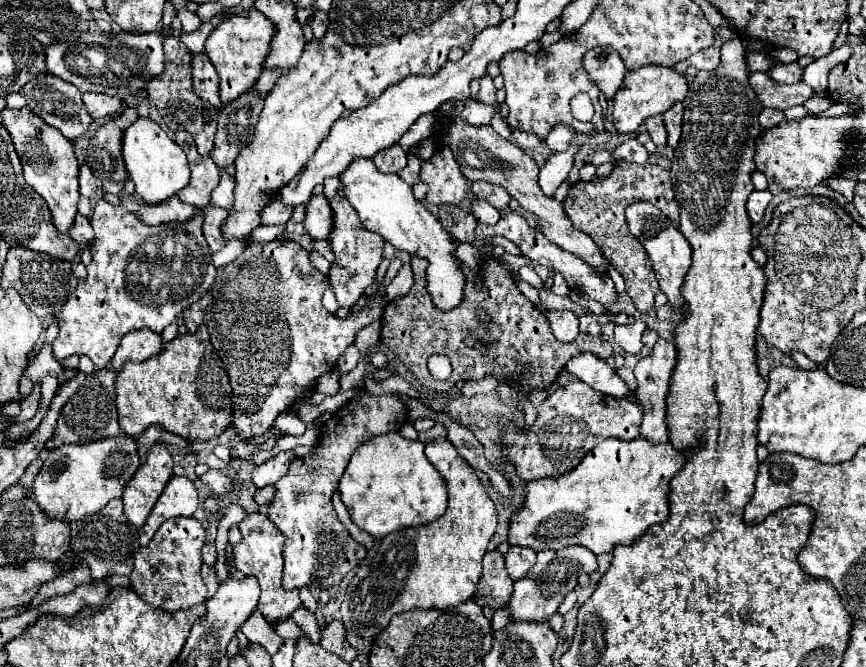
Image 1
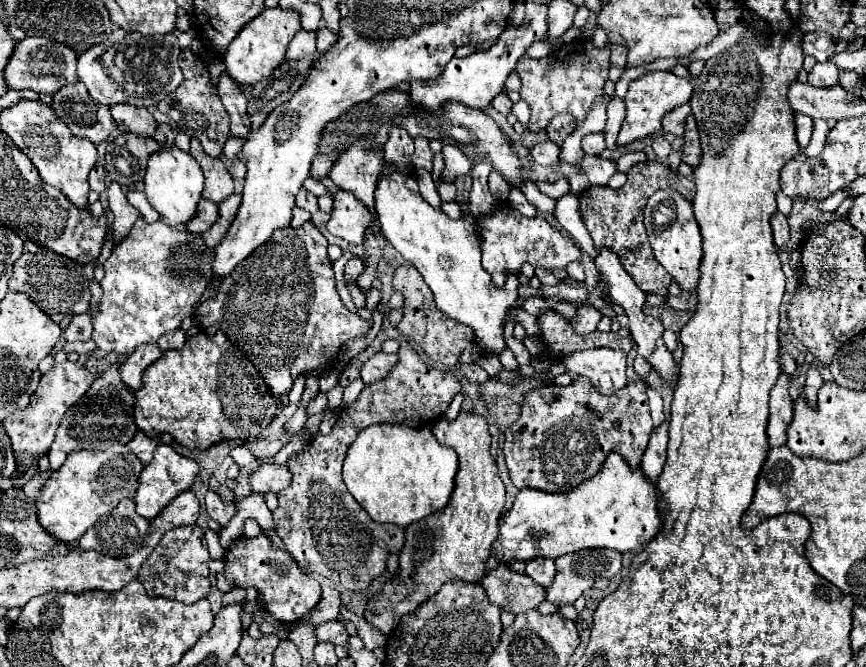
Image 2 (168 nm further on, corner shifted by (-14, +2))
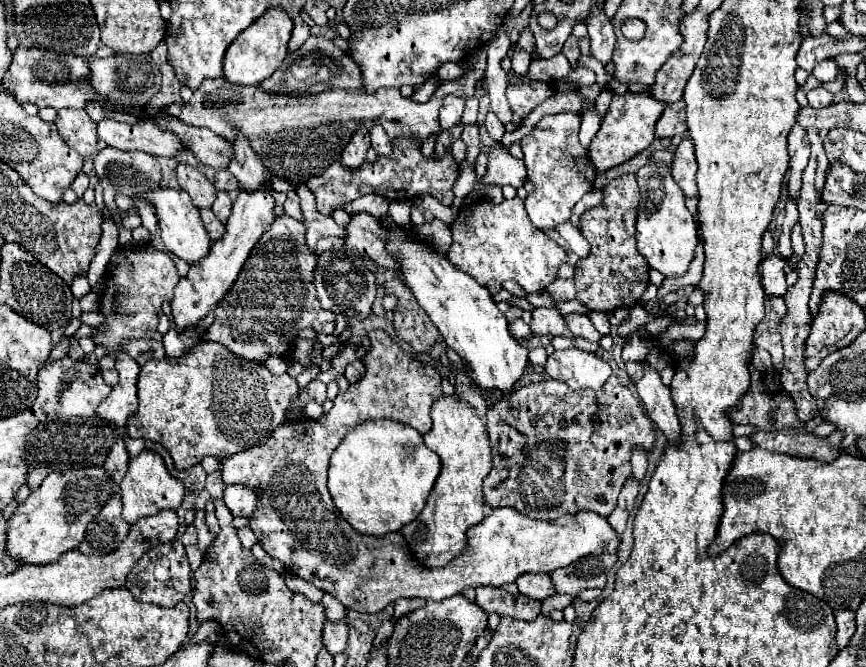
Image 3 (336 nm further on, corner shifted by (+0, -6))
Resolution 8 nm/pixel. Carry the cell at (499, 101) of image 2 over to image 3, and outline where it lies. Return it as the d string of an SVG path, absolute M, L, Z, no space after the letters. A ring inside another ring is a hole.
M489 111L487 113L487 119L485 119L485 127L487 127L487 133L491 135L491 139L493 141L501 141L501 137L505 135L505 125L495 117L495 113L493 111Z

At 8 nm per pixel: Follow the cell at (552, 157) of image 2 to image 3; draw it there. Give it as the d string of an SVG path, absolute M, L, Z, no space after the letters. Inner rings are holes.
M495 145L491 147L489 151L489 163L487 163L487 171L485 171L485 177L481 179L481 185L475 193L475 197L479 199L485 199L487 197L487 189L493 187L493 185L513 185L515 189L521 187L525 183L525 165L523 161L511 157L507 153L507 149L503 149L501 145Z

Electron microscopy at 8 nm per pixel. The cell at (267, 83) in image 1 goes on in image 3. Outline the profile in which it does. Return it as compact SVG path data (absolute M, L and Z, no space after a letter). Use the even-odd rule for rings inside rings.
M297 15L297 17L293 19L293 23L295 23L295 27L293 27L293 35L291 35L291 41L289 41L289 51L297 51L297 49L307 41L307 37L311 35L311 29L309 29L309 25L301 19L301 15Z

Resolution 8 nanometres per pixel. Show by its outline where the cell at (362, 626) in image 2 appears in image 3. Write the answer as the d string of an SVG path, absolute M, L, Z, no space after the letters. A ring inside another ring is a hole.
M325 593L321 599L325 614L330 621L340 621L346 615L345 607L335 597L329 593Z

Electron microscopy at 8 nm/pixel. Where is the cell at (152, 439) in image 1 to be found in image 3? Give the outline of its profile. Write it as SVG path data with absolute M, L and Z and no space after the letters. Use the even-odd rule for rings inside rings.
M119 439L111 445L109 449L109 455L103 463L103 469L109 473L109 477L113 479L115 485L121 483L121 479L125 477L127 473L127 465L129 465L129 455L127 455L127 449L125 449L125 443Z

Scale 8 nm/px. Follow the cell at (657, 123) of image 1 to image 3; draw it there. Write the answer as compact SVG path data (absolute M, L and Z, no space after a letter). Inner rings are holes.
M685 101L677 103L667 103L661 119L657 121L655 127L655 137L673 137L673 135L683 135L687 133L687 123L685 123Z

